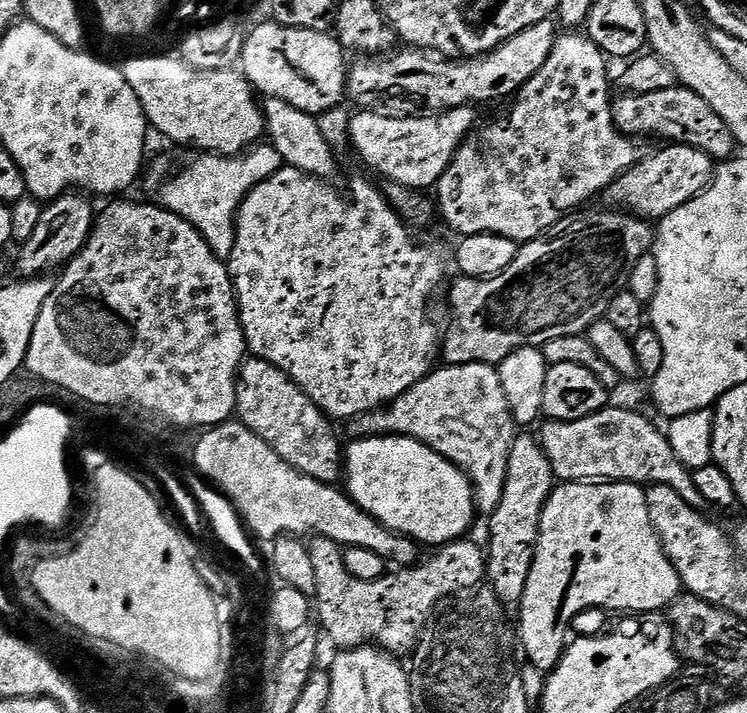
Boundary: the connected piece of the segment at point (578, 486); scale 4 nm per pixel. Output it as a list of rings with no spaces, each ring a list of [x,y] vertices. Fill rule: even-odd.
[[[561,483],[553,487],[551,496],[544,504],[544,513],[540,519],[540,537],[536,543],[536,553],[534,562],[530,566],[530,578],[526,578],[526,594],[520,603],[518,619],[520,619],[520,644],[524,647],[527,663],[533,664],[539,672],[545,674],[552,671],[560,663],[561,656],[564,655],[566,641],[569,639],[568,627],[572,624],[572,619],[579,612],[584,612],[587,608],[613,608],[620,614],[644,614],[640,612],[656,612],[667,609],[675,602],[676,597],[681,595],[682,585],[670,558],[664,553],[662,542],[658,538],[656,528],[650,522],[650,510],[648,509],[648,493],[639,484],[617,483],[615,486],[605,486],[603,483]]]

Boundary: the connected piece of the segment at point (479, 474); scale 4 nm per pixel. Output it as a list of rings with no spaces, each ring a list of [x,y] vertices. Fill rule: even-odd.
[[[449,364],[433,370],[424,380],[419,380],[406,394],[402,394],[391,404],[357,416],[351,425],[352,436],[367,438],[370,436],[409,436],[422,442],[427,448],[433,448],[439,456],[447,458],[451,464],[457,464],[472,481],[472,491],[476,497],[476,507],[481,513],[491,514],[498,510],[502,494],[506,490],[506,472],[510,462],[510,446],[516,441],[518,425],[512,419],[510,402],[506,402],[506,390],[502,390],[502,378],[499,371],[490,364]]]

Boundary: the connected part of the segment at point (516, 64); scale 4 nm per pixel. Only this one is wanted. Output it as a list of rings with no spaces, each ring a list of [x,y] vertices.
[[[549,18],[538,22],[534,26],[526,26],[526,30],[522,30],[518,34],[514,34],[514,38],[510,38],[506,43],[499,44],[498,47],[492,51],[487,52],[484,56],[474,56],[471,58],[437,58],[435,55],[429,54],[424,50],[404,50],[408,52],[400,52],[401,50],[393,51],[391,54],[381,55],[379,58],[360,58],[357,64],[353,63],[348,70],[348,91],[346,93],[349,101],[353,100],[360,110],[371,110],[373,112],[380,112],[384,116],[418,116],[421,114],[431,114],[433,112],[442,112],[446,108],[467,108],[469,106],[481,106],[480,104],[488,104],[491,100],[504,100],[515,97],[516,93],[520,91],[522,85],[530,82],[530,78],[534,78],[534,74],[538,70],[542,70],[542,66],[546,66],[546,58],[550,58],[550,50],[554,50],[554,42],[558,35],[558,24],[555,19]]]

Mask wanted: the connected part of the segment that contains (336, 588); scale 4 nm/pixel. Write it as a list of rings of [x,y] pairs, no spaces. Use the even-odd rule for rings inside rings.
[[[312,536],[307,541],[308,553],[310,554],[310,566],[314,566],[314,586],[316,594],[314,597],[314,612],[320,615],[320,624],[324,632],[337,645],[340,650],[350,648],[363,648],[368,645],[383,648],[389,654],[401,654],[408,652],[420,640],[420,631],[428,624],[432,611],[436,608],[439,600],[447,596],[456,596],[467,588],[475,589],[483,585],[486,580],[486,552],[472,541],[472,538],[461,538],[453,543],[445,544],[439,549],[437,556],[432,556],[428,561],[417,563],[415,566],[396,570],[393,576],[384,576],[371,584],[368,580],[359,580],[354,573],[348,569],[344,561],[341,545],[335,544],[325,536]]]

